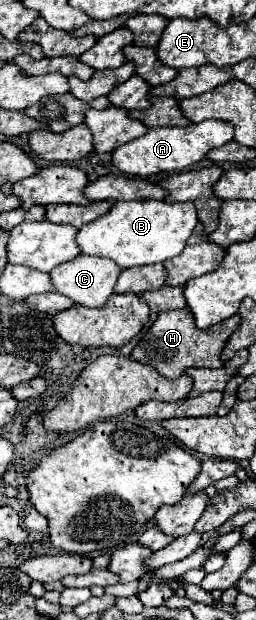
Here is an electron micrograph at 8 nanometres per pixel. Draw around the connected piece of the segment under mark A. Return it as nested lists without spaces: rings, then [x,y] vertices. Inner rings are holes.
[[[206,120],[198,124],[188,124],[184,128],[150,128],[144,136],[118,146],[112,152],[112,164],[128,176],[152,176],[158,172],[180,172],[188,166],[200,162],[208,150],[218,148],[232,140],[232,124],[224,120]]]

